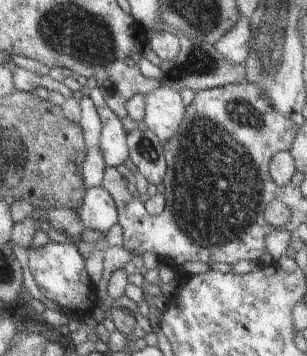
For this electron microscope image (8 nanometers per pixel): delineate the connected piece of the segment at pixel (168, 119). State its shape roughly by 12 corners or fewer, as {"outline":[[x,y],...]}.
{"outline":[[179,92],[144,94],[143,123],[162,143],[179,127]]}

